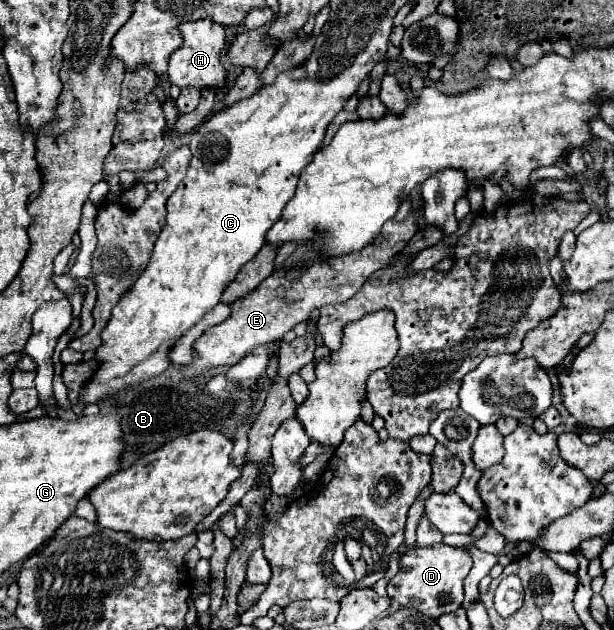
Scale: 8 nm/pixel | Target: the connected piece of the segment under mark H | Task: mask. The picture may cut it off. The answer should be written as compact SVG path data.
M197 20L197 22L185 22L179 26L183 34L183 44L173 52L169 60L169 82L179 88L197 88L197 90L223 90L227 82L227 70L221 64L221 56L225 50L225 28L211 20Z

